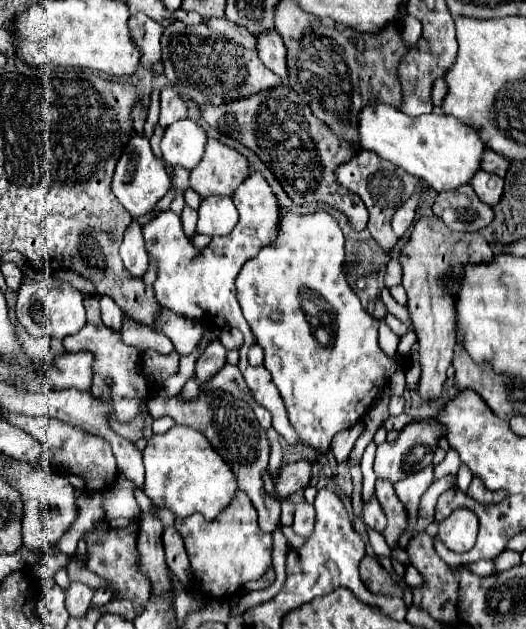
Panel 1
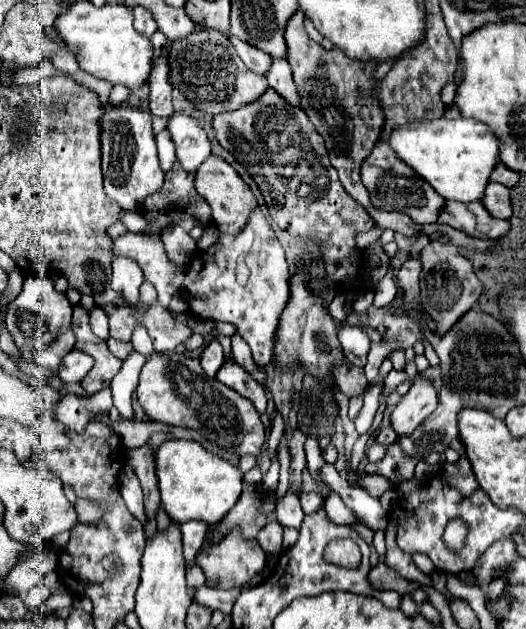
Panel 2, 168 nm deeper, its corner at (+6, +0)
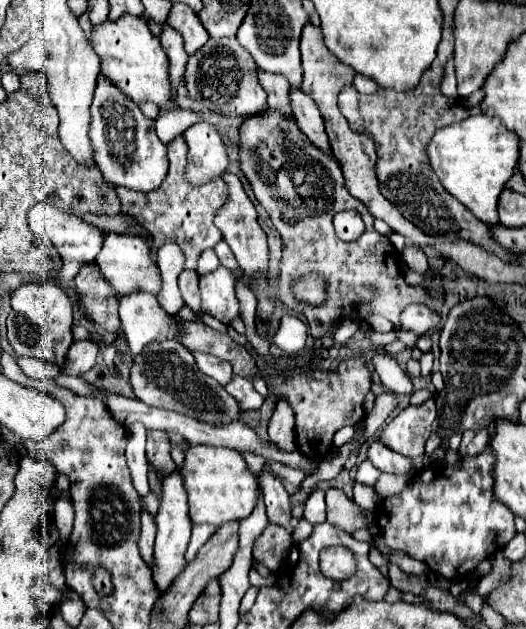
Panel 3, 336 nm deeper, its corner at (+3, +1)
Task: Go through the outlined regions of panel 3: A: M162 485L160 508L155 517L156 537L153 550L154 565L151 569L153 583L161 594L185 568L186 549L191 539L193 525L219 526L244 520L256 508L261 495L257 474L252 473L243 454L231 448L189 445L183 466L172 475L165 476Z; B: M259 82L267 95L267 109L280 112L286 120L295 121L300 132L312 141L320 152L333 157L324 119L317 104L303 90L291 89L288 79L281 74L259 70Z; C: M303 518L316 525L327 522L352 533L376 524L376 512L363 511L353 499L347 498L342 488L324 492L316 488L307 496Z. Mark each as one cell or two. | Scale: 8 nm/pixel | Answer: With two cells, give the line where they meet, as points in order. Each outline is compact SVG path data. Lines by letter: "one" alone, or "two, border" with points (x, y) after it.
A: two, border (178, 469), (183, 479), (187, 496), (188, 515), (193, 524)
B: two, border (291, 89), (289, 92), (290, 109), (295, 120)
C: two, border (325, 492), (324, 501), (327, 520)

